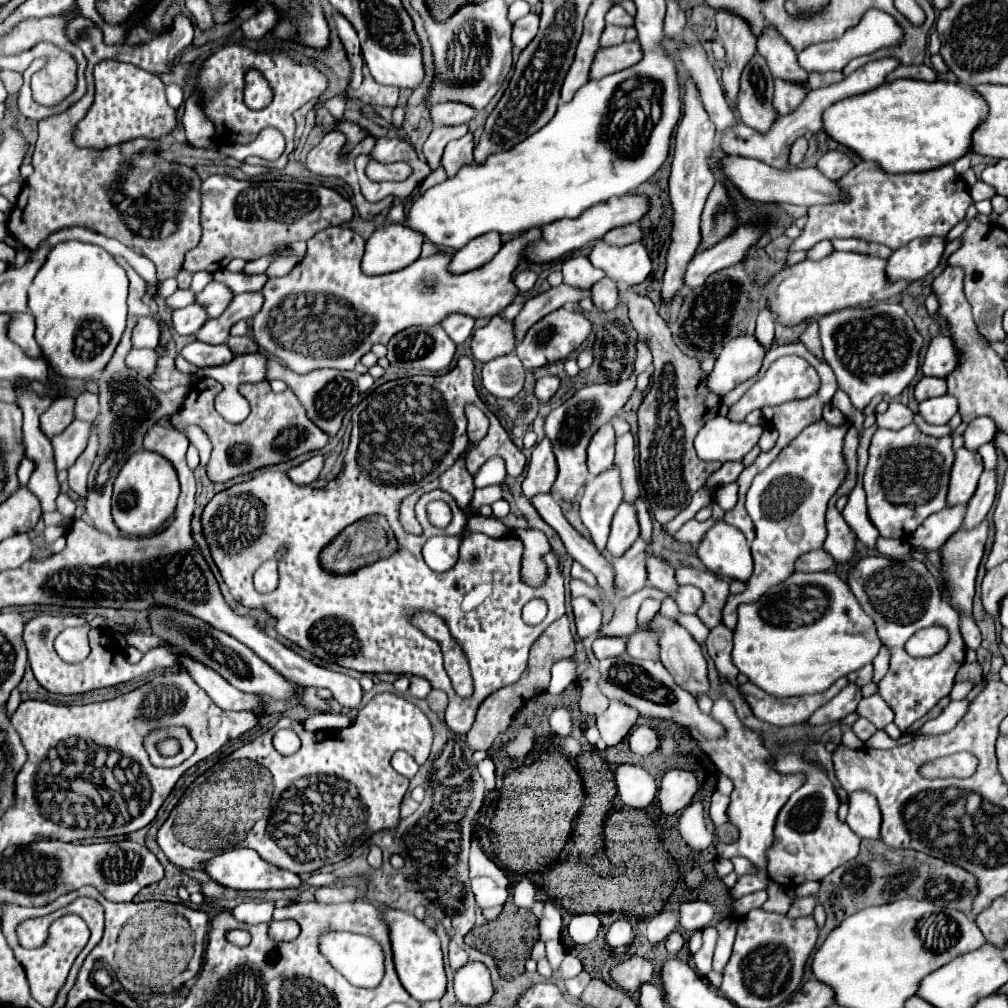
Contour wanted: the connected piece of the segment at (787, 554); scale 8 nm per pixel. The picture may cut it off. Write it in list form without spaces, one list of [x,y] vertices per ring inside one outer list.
[[[849,417],[843,425],[837,427],[823,419],[815,421],[803,429],[801,435],[795,437],[777,455],[777,459],[753,479],[753,485],[747,491],[745,507],[757,533],[755,541],[751,543],[755,571],[747,583],[747,589],[739,595],[729,595],[723,607],[723,625],[727,629],[735,629],[737,607],[741,603],[755,603],[765,591],[795,571],[795,561],[801,555],[823,547],[827,501],[835,495],[847,477],[843,439],[851,427],[853,421]]]

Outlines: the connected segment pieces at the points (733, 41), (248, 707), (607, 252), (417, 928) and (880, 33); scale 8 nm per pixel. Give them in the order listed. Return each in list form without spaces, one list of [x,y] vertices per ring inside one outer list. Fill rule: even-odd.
[[[717,9],[715,19],[717,19],[717,35],[721,37],[723,47],[727,51],[721,83],[723,83],[727,99],[735,101],[741,71],[743,71],[745,63],[755,55],[757,37],[753,35],[751,25],[743,17],[739,17],[731,11]]]
[[[179,655],[183,667],[189,671],[189,675],[193,677],[193,681],[197,685],[201,685],[207,695],[225,711],[253,711],[255,715],[261,713],[263,709],[263,701],[261,695],[255,693],[241,693],[237,689],[233,689],[233,685],[229,685],[221,675],[217,675],[215,671],[209,671],[209,667],[193,661],[193,659],[183,659]]]
[[[599,239],[589,255],[589,261],[603,269],[613,281],[621,281],[629,287],[643,283],[651,273],[651,259],[643,243],[611,247]]]
[[[381,907],[381,917],[385,919],[389,927],[389,939],[391,939],[391,951],[393,951],[393,963],[395,971],[403,983],[403,987],[409,991],[411,997],[417,1001],[429,1001],[429,999],[441,999],[445,993],[445,969],[443,969],[443,955],[441,955],[441,943],[439,937],[431,927],[427,927],[423,921],[419,921],[413,913],[405,913],[399,909]]]
[[[869,9],[861,17],[859,25],[847,29],[843,33],[843,37],[839,37],[835,41],[827,41],[827,43],[817,43],[817,45],[811,45],[805,51],[801,51],[799,53],[799,65],[805,71],[841,71],[851,59],[855,59],[859,55],[871,55],[879,49],[895,47],[895,45],[903,43],[903,39],[905,39],[903,35],[905,33],[903,33],[901,25],[889,13],[879,11],[879,9]]]

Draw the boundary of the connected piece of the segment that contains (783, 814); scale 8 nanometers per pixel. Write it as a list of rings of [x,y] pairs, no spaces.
[[[811,769],[807,781],[797,789],[779,811],[775,823],[775,841],[767,849],[767,871],[771,881],[781,887],[795,887],[805,881],[821,881],[833,869],[845,865],[859,853],[859,837],[845,821],[837,817],[839,797],[829,777]]]

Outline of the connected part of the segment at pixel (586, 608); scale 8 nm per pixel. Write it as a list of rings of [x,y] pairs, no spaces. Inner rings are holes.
[[[573,599],[571,607],[573,607],[579,639],[595,635],[601,627],[601,609],[589,599]]]

